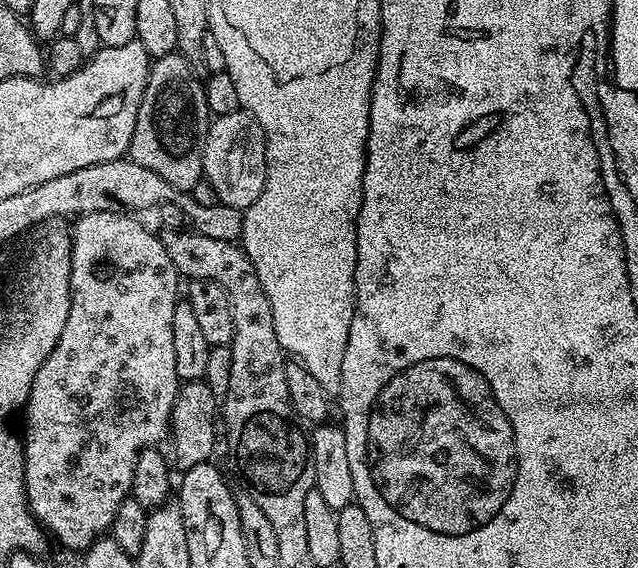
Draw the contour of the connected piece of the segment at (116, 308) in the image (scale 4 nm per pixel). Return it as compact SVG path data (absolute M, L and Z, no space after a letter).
M97 211L77 216L72 223L70 241L70 308L68 321L64 321L64 333L60 333L60 341L52 353L48 353L48 361L40 365L36 377L30 386L28 401L24 408L26 415L26 435L24 431L24 481L26 482L26 503L34 518L62 547L70 551L85 552L97 539L109 532L112 521L116 517L116 509L130 495L132 471L136 469L136 457L146 447L158 447L161 439L167 438L170 429L172 405L178 399L180 380L176 373L176 348L172 345L172 313L180 302L178 282L180 276L172 257L168 257L168 249L161 238L158 239L141 223L141 218L130 213L117 211Z

